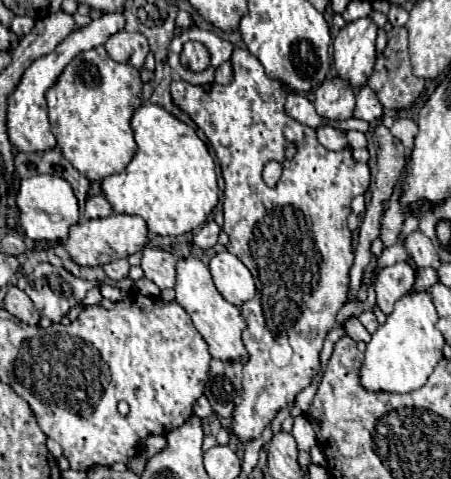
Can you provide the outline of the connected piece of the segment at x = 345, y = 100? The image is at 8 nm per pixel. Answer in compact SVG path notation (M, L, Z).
M341 78L325 80L315 90L315 108L325 120L347 120L353 116L355 92Z

